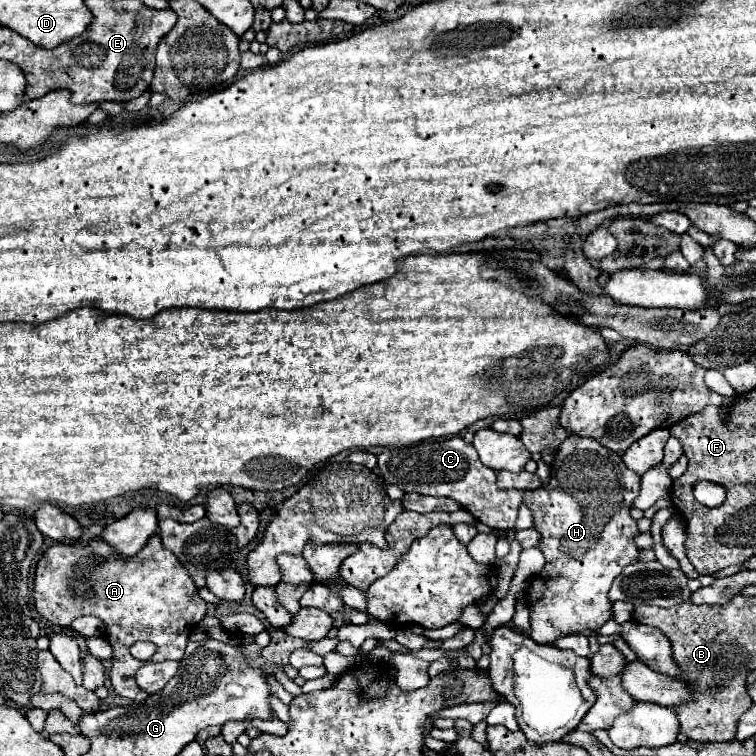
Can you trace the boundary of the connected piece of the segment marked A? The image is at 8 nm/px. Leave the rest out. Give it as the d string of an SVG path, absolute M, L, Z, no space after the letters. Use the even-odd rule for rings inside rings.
M154 534L150 538L150 542L136 556L130 556L130 558L120 558L112 550L110 544L106 544L104 540L98 540L98 538L88 540L88 542L78 540L76 544L54 544L44 552L44 556L36 564L32 596L34 596L34 608L38 610L38 614L52 624L68 626L68 624L72 624L74 618L84 616L84 614L96 616L106 624L106 640L110 642L110 646L114 650L112 668L110 668L110 684L118 696L130 698L134 702L146 700L148 694L144 690L140 690L134 680L136 670L139 670L144 662L130 656L128 648L138 640L150 640L158 646L158 652L154 654L154 658L148 661L160 663L162 660L180 660L184 654L184 648L188 644L190 630L196 628L198 622L206 616L206 602L198 596L198 588L194 586L194 582L190 582L190 576L186 574L186 568L182 568L178 558L174 558L174 554L170 554L170 550L166 550L162 546L158 534ZM70 578L90 580L92 594L88 596L88 600L80 598L80 596L72 596L70 586L68 586Z

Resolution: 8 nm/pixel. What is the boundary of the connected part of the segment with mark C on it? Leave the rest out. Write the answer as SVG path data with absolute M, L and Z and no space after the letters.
M436 438L406 446L402 450L384 450L378 454L378 468L388 484L394 484L404 492L452 498L486 526L510 528L516 524L516 514L524 492L498 488L496 472L484 466L476 448L462 438Z

